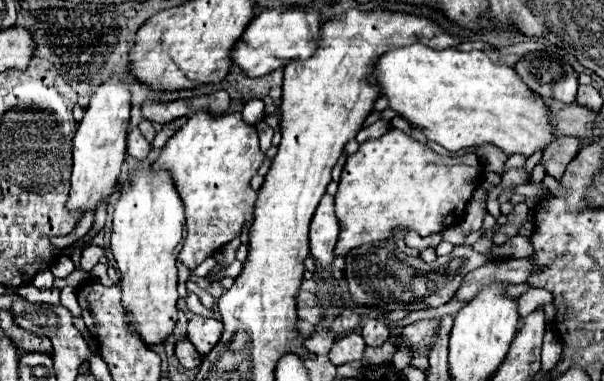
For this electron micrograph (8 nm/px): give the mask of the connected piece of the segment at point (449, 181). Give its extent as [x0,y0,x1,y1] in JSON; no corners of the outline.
[334,128,480,256]

